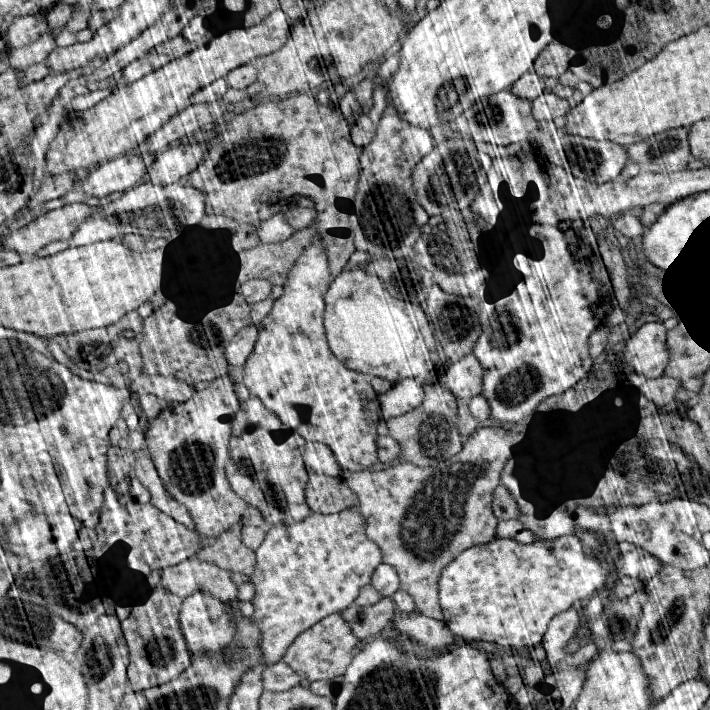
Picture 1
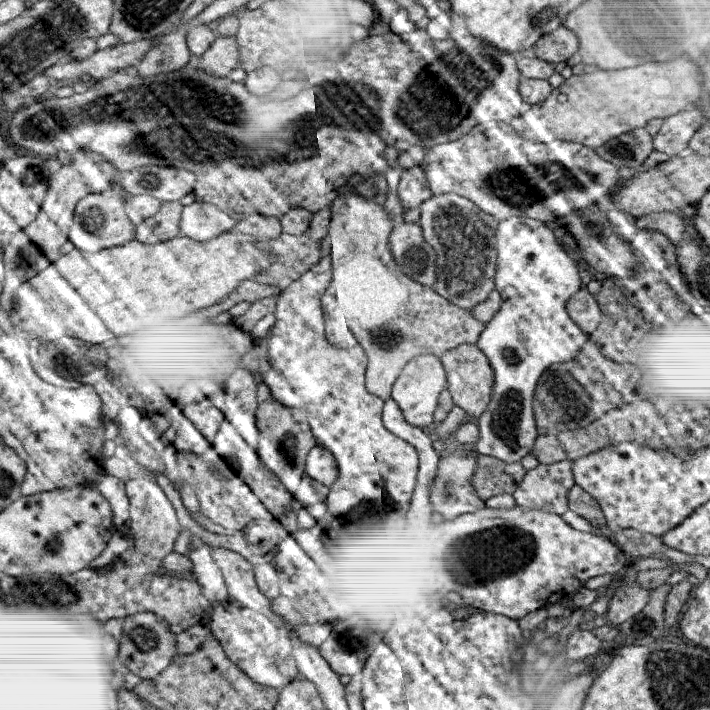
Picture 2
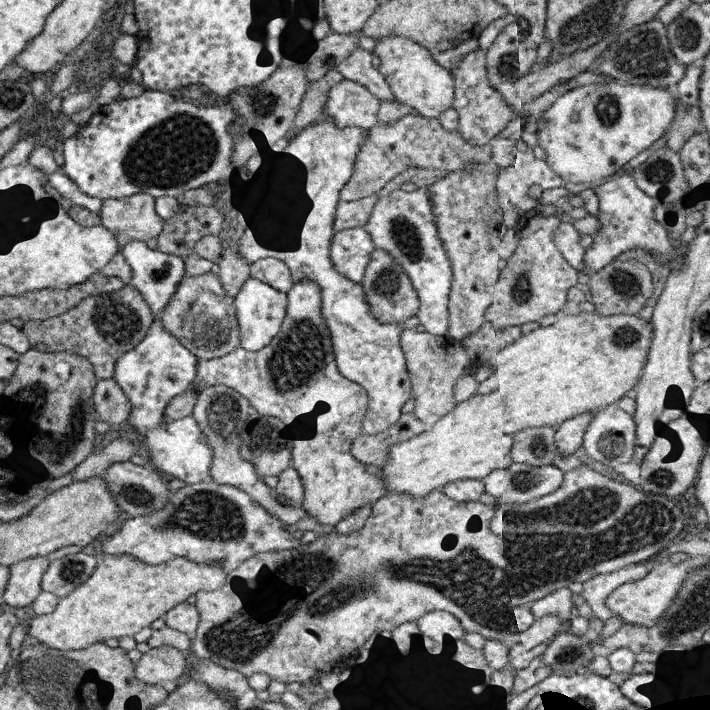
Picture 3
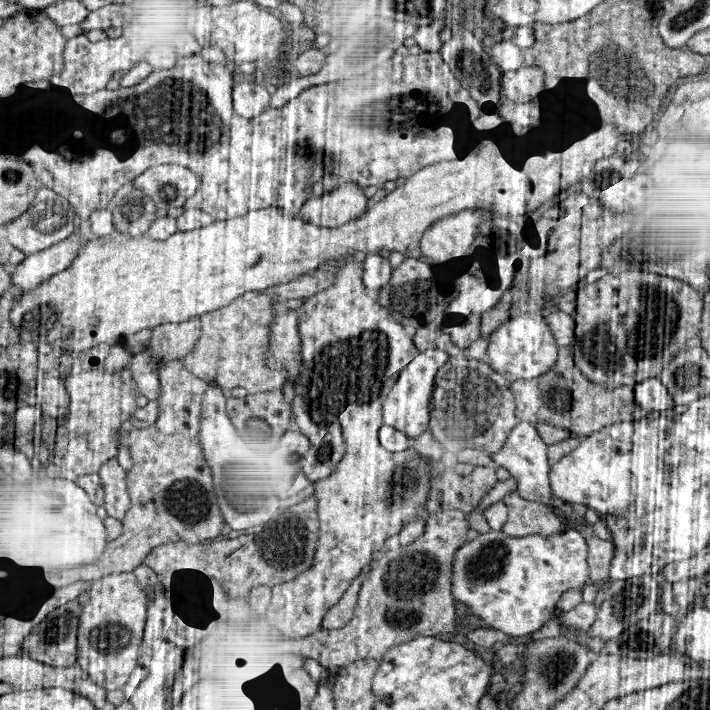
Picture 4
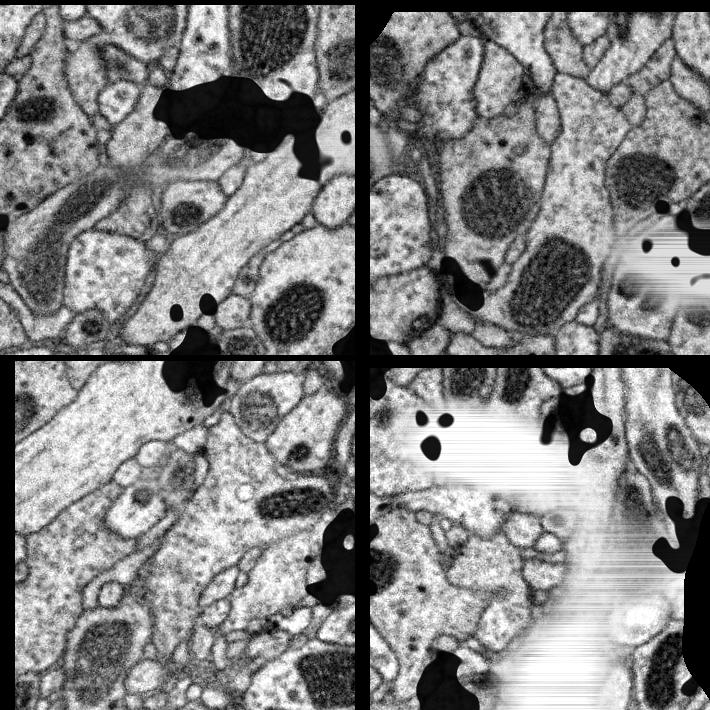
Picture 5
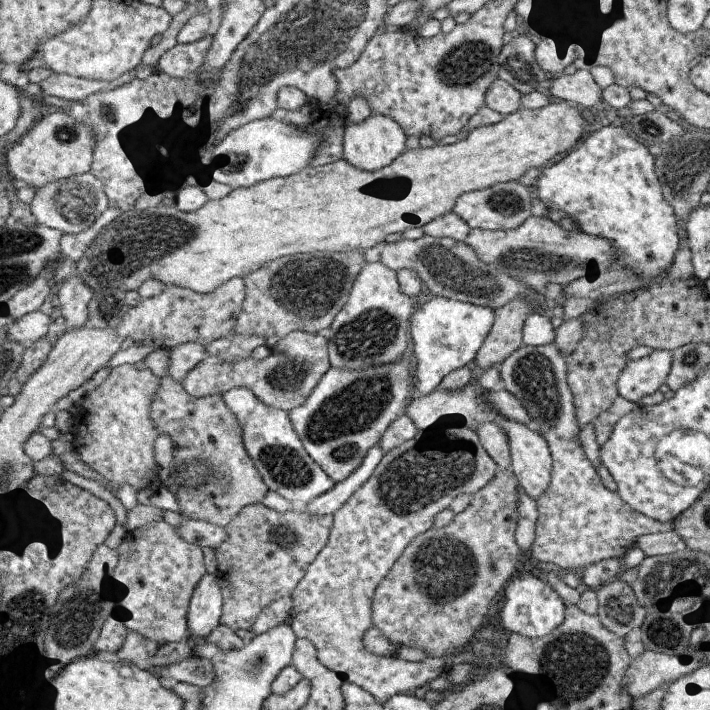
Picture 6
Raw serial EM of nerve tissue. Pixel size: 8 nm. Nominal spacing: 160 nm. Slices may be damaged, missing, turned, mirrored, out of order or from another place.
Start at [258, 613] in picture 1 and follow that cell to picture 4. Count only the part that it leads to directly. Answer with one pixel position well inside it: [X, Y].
[282, 353]

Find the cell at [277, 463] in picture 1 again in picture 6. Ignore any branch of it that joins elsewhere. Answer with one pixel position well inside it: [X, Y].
[285, 380]

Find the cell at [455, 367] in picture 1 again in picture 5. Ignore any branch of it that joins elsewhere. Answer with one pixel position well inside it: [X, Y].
[146, 18]

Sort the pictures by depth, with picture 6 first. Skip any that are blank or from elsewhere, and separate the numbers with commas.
6, 5, 4, 3, 2, 1

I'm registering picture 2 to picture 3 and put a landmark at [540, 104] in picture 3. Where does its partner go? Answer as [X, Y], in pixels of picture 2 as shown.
[127, 553]

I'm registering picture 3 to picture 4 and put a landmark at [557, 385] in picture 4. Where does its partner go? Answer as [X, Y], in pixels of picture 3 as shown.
[114, 343]

